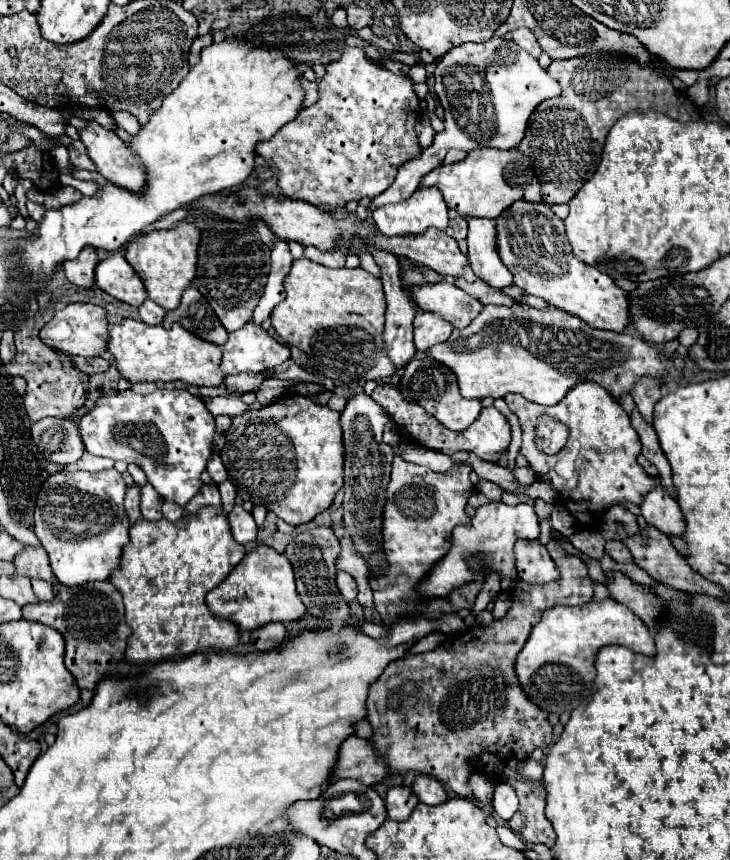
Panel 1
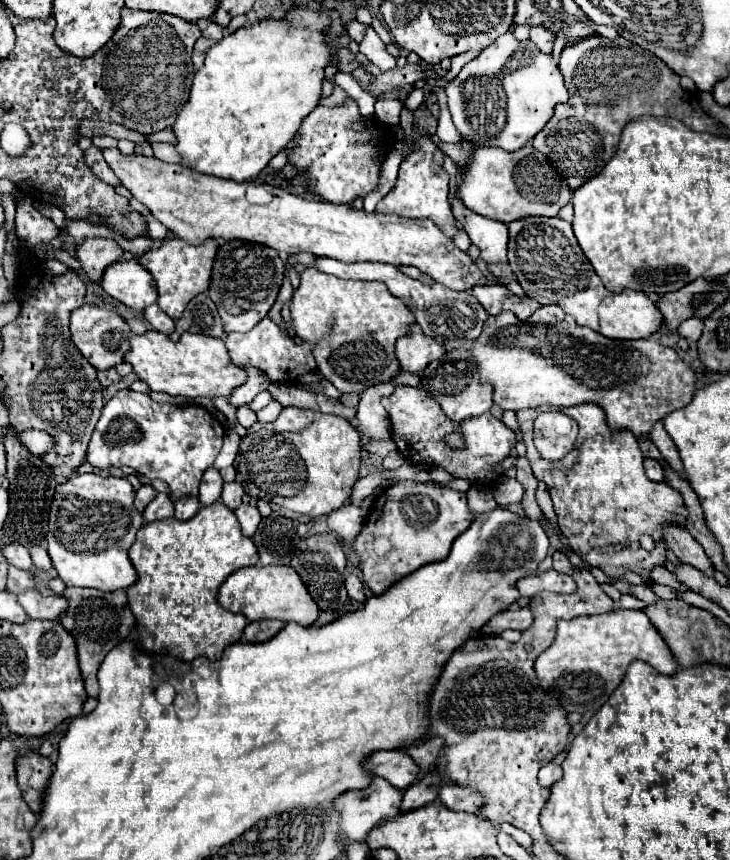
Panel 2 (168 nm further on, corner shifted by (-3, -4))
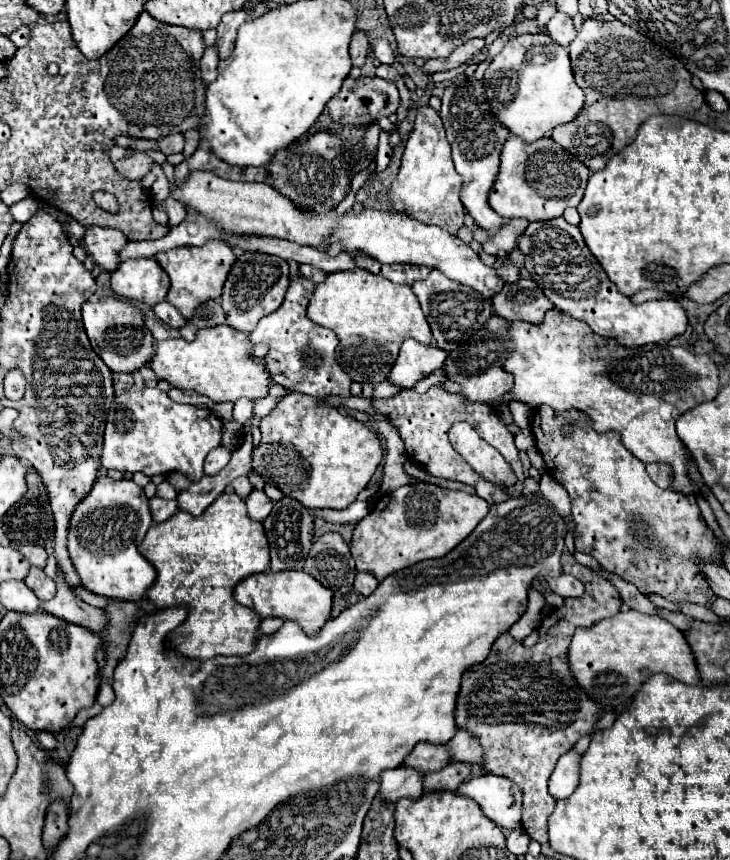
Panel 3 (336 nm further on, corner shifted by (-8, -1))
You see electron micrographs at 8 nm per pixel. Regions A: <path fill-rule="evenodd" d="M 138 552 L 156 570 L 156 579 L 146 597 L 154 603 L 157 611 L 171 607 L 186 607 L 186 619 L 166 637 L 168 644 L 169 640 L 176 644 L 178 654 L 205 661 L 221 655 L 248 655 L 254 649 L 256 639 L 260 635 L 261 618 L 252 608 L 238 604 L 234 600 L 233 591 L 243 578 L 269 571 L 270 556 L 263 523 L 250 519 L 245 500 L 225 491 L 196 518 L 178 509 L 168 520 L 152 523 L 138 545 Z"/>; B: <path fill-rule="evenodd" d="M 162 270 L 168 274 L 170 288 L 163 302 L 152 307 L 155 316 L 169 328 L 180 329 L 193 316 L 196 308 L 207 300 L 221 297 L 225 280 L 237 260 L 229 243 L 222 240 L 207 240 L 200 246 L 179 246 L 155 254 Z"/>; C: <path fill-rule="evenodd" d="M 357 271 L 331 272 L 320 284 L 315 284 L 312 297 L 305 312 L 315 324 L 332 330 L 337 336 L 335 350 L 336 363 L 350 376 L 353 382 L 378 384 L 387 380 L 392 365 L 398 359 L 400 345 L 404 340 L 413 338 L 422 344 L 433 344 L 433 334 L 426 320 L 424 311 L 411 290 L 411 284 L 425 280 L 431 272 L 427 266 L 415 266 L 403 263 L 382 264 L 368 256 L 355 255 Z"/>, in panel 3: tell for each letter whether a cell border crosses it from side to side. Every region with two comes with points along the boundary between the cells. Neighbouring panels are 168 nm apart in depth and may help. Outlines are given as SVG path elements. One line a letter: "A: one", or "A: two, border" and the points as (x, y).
A: one
B: two, border (165, 300), (177, 310), (187, 320)
C: two, border (358, 267), (374, 273), (380, 273), (395, 283), (410, 286)

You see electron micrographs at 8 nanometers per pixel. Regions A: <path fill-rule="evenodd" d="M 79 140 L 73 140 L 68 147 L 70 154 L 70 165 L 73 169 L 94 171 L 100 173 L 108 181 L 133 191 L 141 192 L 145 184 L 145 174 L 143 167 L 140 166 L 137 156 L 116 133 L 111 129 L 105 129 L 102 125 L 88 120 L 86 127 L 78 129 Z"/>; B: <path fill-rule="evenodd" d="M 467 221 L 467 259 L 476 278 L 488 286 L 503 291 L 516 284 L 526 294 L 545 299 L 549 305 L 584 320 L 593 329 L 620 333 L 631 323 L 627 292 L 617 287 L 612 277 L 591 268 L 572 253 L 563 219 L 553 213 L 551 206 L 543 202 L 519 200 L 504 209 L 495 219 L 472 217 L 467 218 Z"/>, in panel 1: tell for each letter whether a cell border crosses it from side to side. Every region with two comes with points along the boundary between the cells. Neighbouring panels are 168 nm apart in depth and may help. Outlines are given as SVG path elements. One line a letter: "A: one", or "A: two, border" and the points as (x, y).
A: two, border (79, 139), (88, 155), (97, 170)
B: two, border (494, 219), (496, 254), (511, 274), (515, 283)

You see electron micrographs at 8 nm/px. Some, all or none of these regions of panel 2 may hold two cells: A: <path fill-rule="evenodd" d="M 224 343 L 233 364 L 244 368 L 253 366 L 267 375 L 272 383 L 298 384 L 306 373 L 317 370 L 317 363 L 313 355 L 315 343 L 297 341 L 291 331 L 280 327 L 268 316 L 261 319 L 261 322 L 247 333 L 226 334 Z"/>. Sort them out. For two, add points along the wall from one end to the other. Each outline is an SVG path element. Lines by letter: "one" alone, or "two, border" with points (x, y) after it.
A: one

